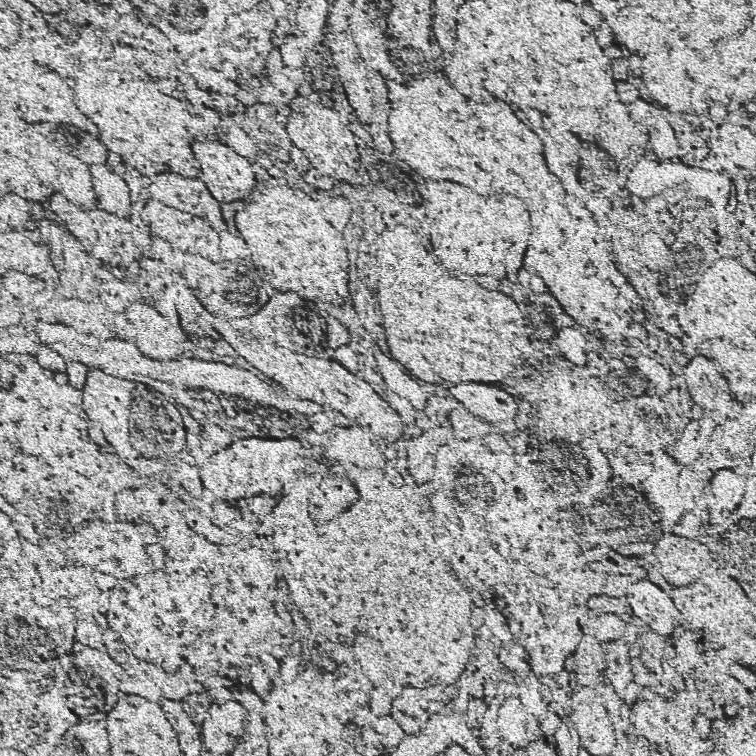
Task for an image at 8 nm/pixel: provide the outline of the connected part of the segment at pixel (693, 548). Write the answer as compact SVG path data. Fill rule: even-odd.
M660 534L648 560L670 586L682 588L700 576L702 556L708 556L710 562L708 550L696 540L676 534Z

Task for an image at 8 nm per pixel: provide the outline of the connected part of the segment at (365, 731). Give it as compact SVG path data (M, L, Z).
M372 716L372 720L362 728L362 738L366 744L378 750L398 746L404 736L404 730L392 716Z

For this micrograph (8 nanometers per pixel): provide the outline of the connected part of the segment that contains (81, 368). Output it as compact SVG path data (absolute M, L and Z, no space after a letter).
M74 362L74 364L68 366L68 376L70 376L70 384L74 388L82 388L84 382L86 382L86 378L88 378L88 370L86 370L84 364Z

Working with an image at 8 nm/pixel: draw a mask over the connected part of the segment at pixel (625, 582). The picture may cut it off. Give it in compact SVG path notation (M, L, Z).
M618 574L604 576L606 594L612 598L626 598L626 592L630 590L630 586L632 586L632 580L626 576L618 576Z

